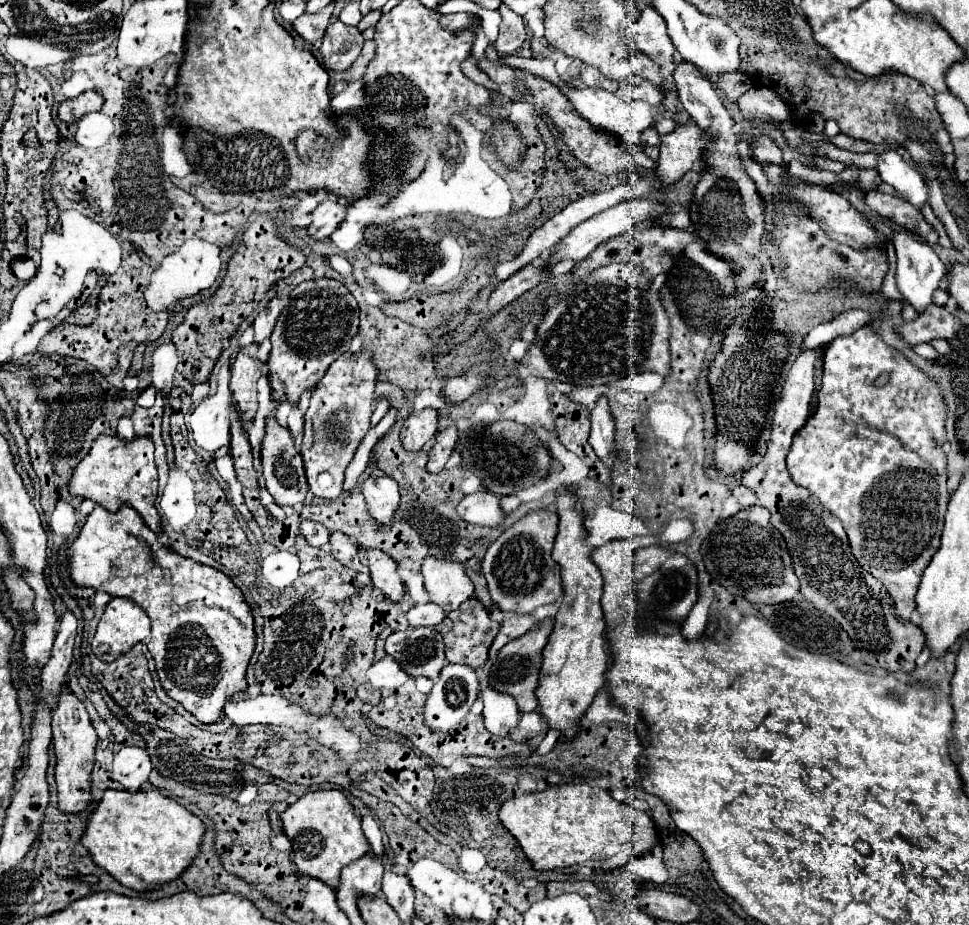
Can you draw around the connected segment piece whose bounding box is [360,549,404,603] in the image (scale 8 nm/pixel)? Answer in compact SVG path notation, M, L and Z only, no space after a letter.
M360 549L362 561L370 567L372 583L378 587L386 599L398 603L404 595L404 583L396 571L396 563L384 551L364 551Z

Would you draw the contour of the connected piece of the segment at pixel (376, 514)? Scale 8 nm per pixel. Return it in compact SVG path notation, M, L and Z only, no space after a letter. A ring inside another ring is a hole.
M376 477L366 479L361 485L361 492L366 497L368 513L382 525L392 523L392 517L396 513L396 505L400 501L398 485L392 477Z

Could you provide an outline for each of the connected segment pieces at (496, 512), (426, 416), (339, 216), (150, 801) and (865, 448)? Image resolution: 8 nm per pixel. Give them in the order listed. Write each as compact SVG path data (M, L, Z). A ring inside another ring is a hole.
M486 491L466 495L458 503L456 511L466 523L472 523L472 525L496 527L504 521L504 513L500 509L500 499L494 493L486 493Z
M422 409L412 413L400 431L400 439L406 451L420 451L438 431L438 411Z
M332 199L320 203L312 211L312 223L306 227L306 233L318 241L328 239L336 231L338 223L344 219L344 211L346 211L346 205L340 205Z
M104 791L102 801L96 805L94 813L90 815L88 829L82 837L82 845L90 851L96 865L106 869L116 881L134 889L134 891L154 891L160 889L164 883L174 881L180 877L194 861L200 851L202 839L206 833L206 825L184 809L174 799L164 797L158 791Z
M862 327L846 337L836 337L824 353L824 377L822 389L818 391L818 409L792 441L788 471L796 485L810 489L810 493L842 521L856 561L882 581L894 599L896 613L902 619L910 619L916 609L914 595L920 585L920 577L940 545L944 527L948 505L946 453L942 449L908 449L900 445L888 429L876 429L876 425L868 425L868 421L864 421L864 405L868 405L868 401L876 401L876 397L880 397L884 389L892 389L896 381L920 381L920 385L924 385L924 393L940 393L938 385L930 377L910 365L900 351L888 347L870 327Z

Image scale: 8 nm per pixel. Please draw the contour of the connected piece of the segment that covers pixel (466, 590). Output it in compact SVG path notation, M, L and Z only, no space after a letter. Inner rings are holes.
M426 557L422 563L422 575L424 587L428 591L428 601L440 605L444 613L458 609L474 593L474 585L464 573L462 563Z

